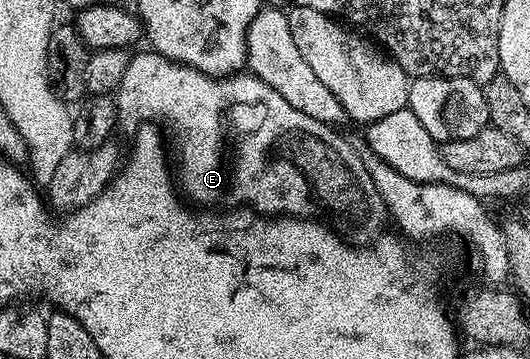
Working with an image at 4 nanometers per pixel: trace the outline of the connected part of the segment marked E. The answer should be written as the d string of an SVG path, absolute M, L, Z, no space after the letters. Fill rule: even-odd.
M145 51L140 53L139 56L137 54L131 55L128 70L116 89L117 123L121 127L123 124L128 130L127 133L130 134L137 132L139 127L147 121L157 122L165 129L168 136L168 131L170 131L170 136L174 139L175 146L178 147L176 180L184 193L185 199L191 205L203 204L206 207L203 209L206 210L234 210L239 206L249 206L259 214L298 214L303 211L301 208L306 208L309 204L315 204L318 208L331 208L342 220L351 220L354 224L366 224L367 230L370 232L376 231L385 220L388 220L386 203L380 198L380 190L376 190L376 182L372 182L372 174L368 174L365 159L361 155L358 157L357 150L331 125L316 122L316 118L308 118L308 114L300 114L300 110L288 106L288 102L284 102L284 98L280 98L280 94L276 94L276 90L272 90L272 86L265 84L259 76L253 74L205 76L200 70L190 68L186 64L175 64L173 60L161 56L158 52Z

